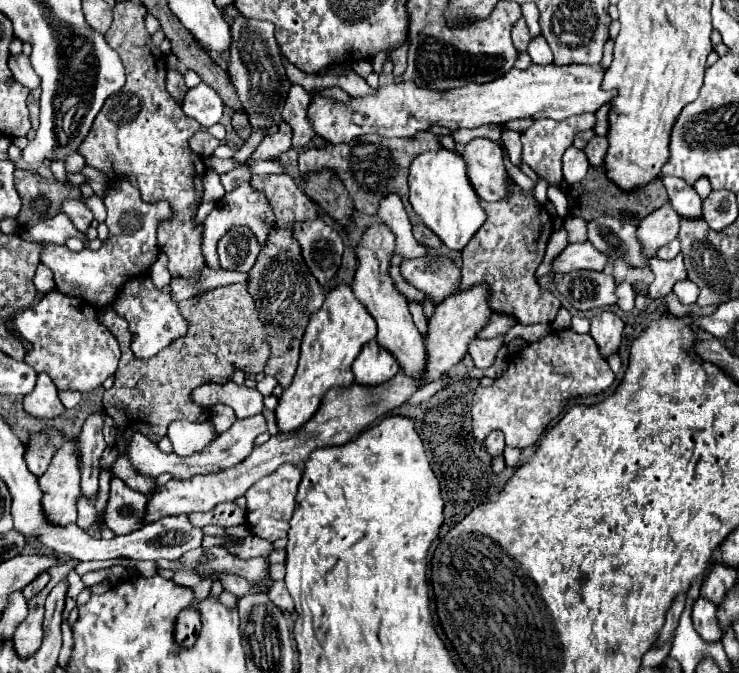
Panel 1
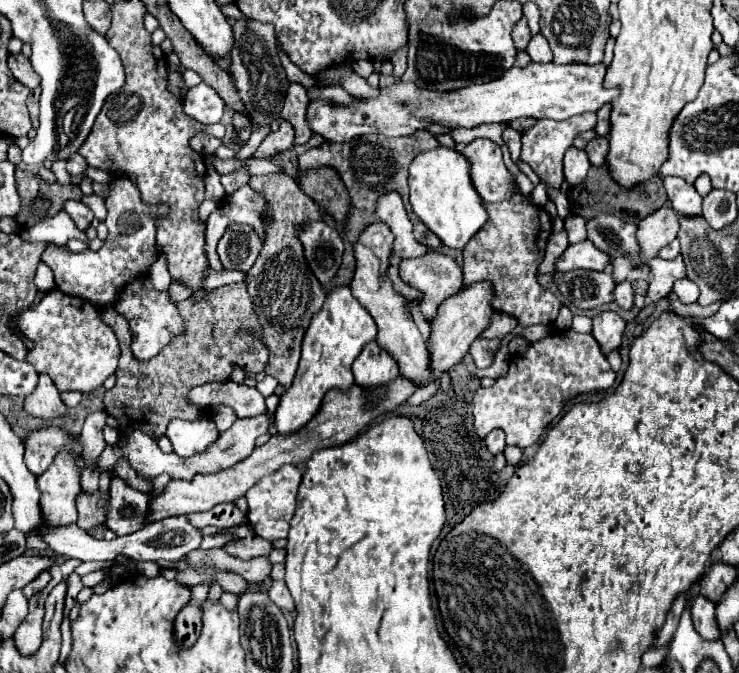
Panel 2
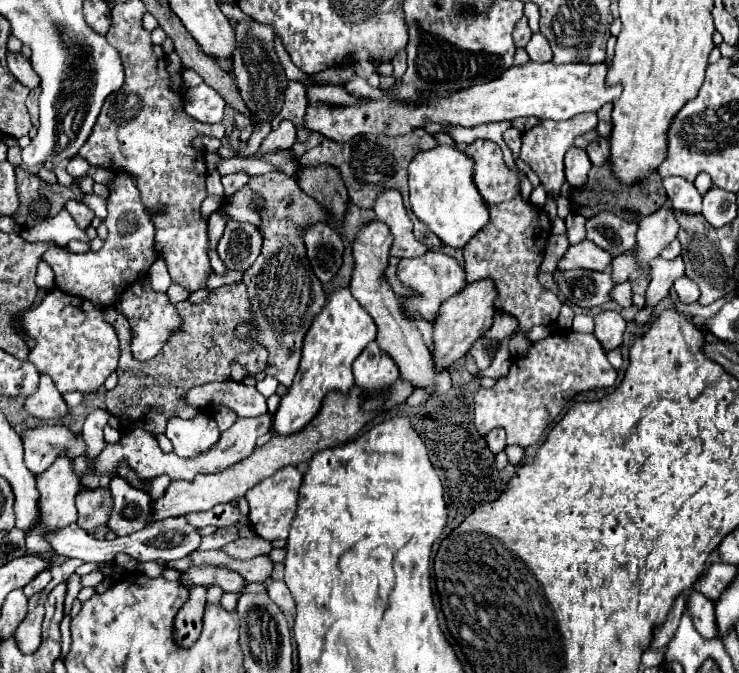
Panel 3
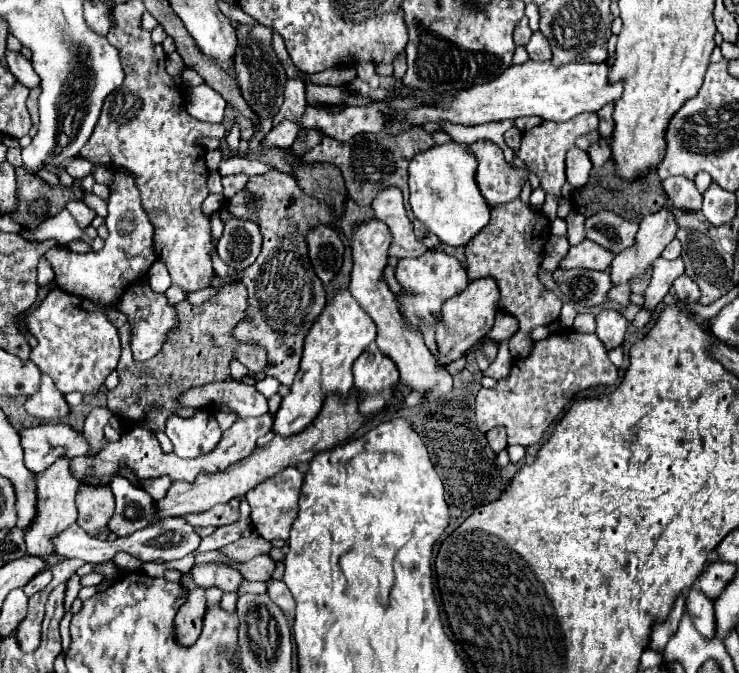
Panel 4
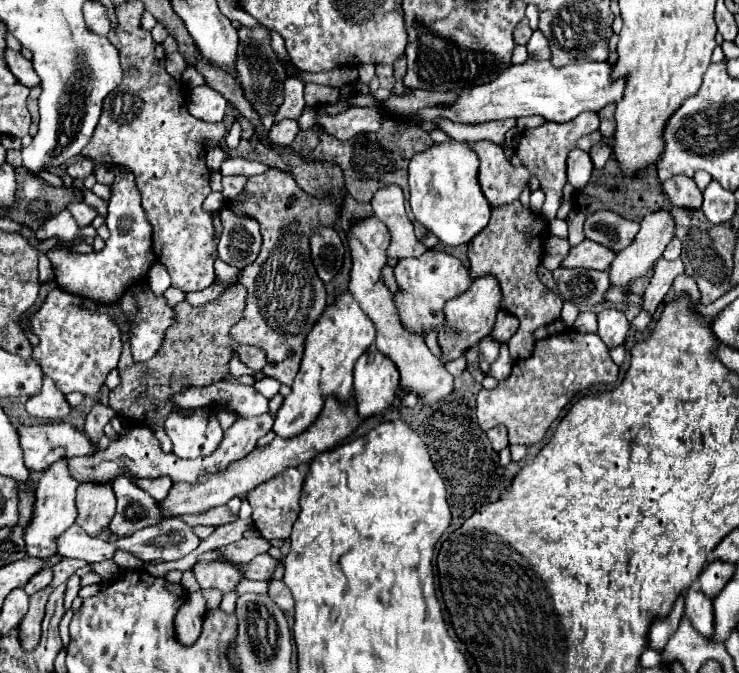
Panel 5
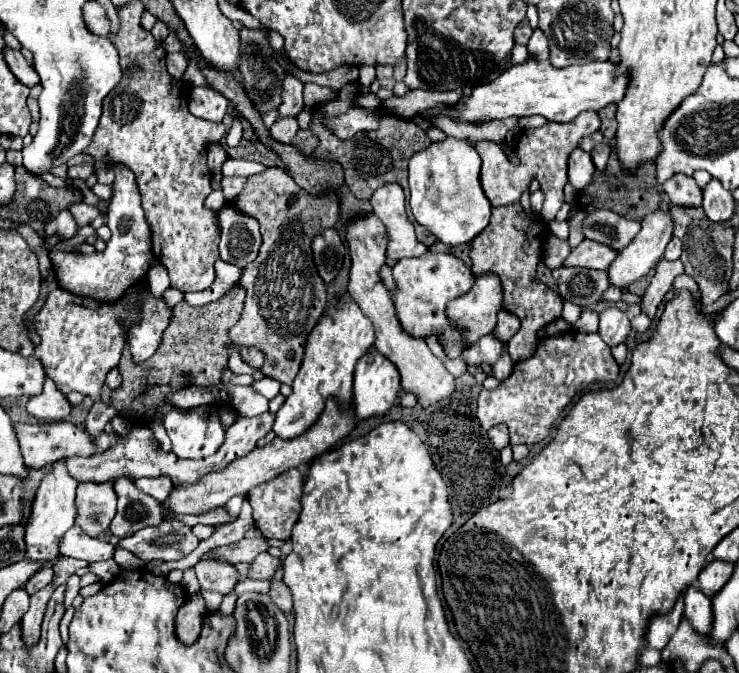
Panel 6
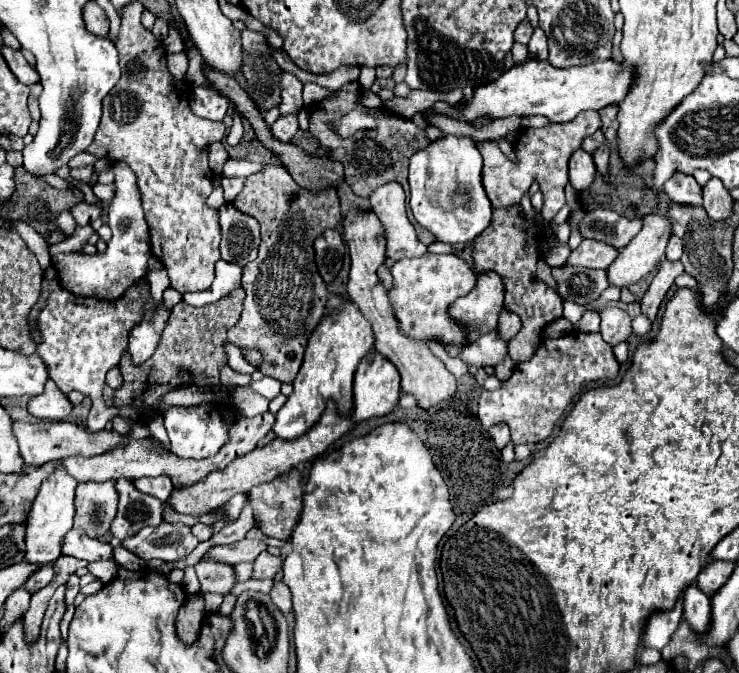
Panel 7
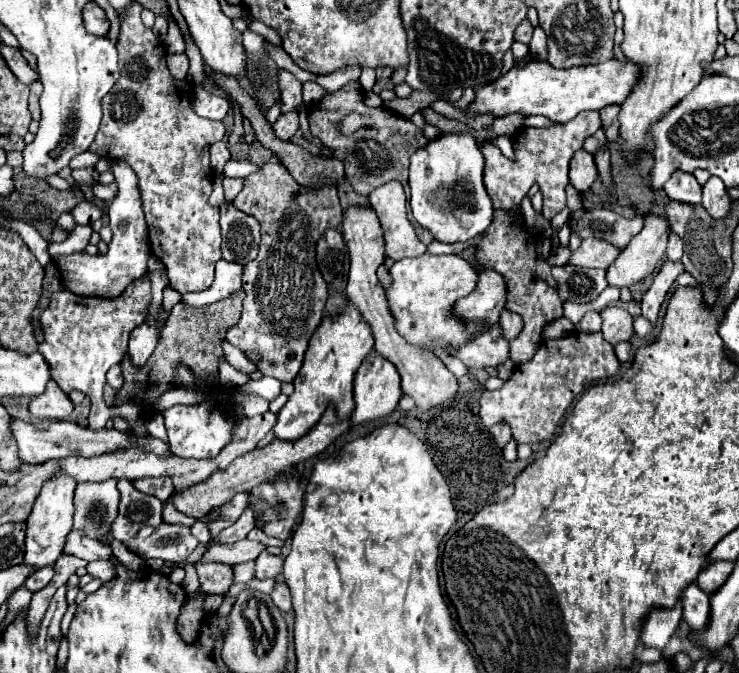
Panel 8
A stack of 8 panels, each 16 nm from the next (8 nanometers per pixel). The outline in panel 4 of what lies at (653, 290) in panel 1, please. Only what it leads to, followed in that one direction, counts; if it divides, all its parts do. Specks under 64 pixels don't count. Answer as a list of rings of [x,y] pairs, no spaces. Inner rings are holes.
[[[656,258],[652,262],[652,280],[650,280],[650,286],[644,294],[646,298],[646,304],[644,308],[650,308],[654,310],[656,304],[668,294],[668,290],[672,288],[672,282],[684,274],[684,262],[682,258],[676,258],[676,260],[664,260],[664,258]]]

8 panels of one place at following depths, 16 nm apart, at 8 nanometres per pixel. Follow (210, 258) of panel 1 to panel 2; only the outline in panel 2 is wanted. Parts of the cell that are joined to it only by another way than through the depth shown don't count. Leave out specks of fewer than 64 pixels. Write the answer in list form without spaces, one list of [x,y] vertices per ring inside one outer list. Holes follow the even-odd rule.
[[[248,184],[240,186],[232,194],[226,194],[218,208],[206,218],[206,240],[204,240],[204,254],[208,258],[208,264],[216,271],[225,270],[222,266],[216,248],[218,240],[224,236],[226,228],[230,224],[248,224],[264,242],[266,228],[264,220],[268,210],[268,204],[264,202],[264,196],[260,192],[254,192]]]

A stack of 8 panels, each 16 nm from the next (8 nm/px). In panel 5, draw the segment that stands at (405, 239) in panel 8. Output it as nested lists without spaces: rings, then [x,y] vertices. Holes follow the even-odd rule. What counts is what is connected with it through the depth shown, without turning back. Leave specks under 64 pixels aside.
[[[398,186],[380,188],[372,198],[372,208],[374,208],[374,216],[380,218],[392,234],[392,242],[388,248],[390,258],[400,260],[408,256],[422,256],[428,250],[414,236],[414,226],[408,220],[404,208],[404,194]]]

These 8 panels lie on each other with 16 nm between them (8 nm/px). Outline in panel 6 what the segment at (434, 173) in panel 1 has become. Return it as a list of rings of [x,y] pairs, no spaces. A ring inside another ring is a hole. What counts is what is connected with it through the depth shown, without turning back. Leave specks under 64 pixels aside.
[[[448,138],[444,142],[436,142],[428,146],[426,150],[418,152],[410,160],[410,208],[418,224],[424,224],[440,242],[448,246],[458,246],[470,242],[474,236],[478,236],[490,222],[492,206],[488,204],[488,198],[484,196],[480,188],[480,156],[472,148],[468,140],[456,140]]]

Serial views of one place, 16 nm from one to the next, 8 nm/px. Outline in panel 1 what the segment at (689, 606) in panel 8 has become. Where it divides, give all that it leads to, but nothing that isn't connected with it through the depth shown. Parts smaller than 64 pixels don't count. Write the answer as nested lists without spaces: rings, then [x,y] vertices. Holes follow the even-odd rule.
[[[698,598],[692,610],[692,620],[694,620],[696,632],[704,642],[718,642],[722,638],[722,628],[716,618],[716,604],[704,598]]]

